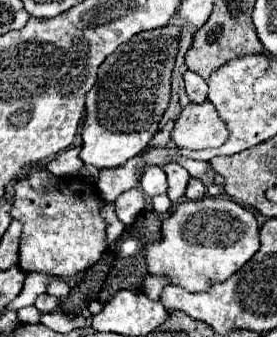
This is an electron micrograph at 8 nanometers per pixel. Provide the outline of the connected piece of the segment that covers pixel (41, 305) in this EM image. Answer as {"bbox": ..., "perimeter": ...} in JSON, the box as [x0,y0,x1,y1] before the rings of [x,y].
{"bbox":[35,294,59,312],"perimeter":[[[41,294],[35,300],[35,308],[39,308],[41,312],[53,312],[57,308],[57,304],[59,304],[59,298],[51,298],[49,294]]]}

